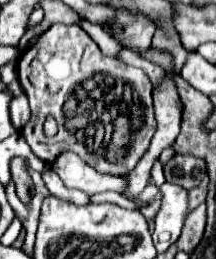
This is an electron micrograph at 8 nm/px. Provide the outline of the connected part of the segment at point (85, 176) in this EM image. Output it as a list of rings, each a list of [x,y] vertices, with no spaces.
[[[63,153],[57,157],[55,165],[51,167],[67,187],[81,189],[85,193],[101,193],[101,191],[117,191],[121,193],[127,189],[127,181],[113,175],[101,175],[93,167],[89,167],[85,161],[75,157],[75,153]]]

